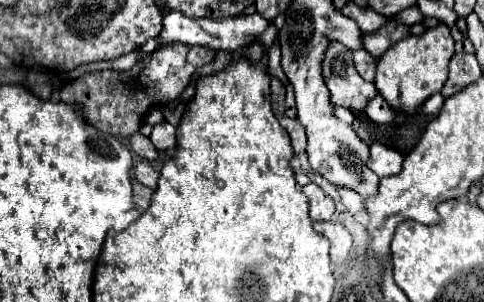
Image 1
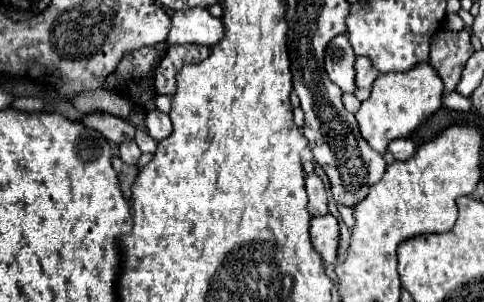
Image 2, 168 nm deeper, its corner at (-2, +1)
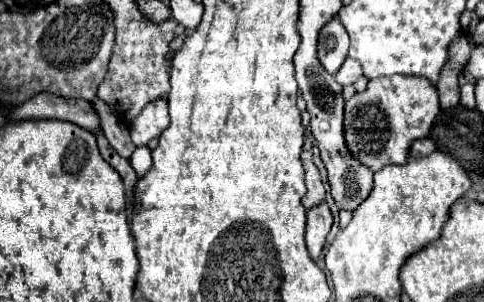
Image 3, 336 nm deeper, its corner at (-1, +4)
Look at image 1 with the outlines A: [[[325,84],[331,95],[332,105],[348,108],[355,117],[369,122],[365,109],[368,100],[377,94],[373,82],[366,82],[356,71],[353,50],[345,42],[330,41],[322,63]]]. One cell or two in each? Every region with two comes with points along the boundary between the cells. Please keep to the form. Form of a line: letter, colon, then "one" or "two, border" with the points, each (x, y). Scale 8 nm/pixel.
A: one

